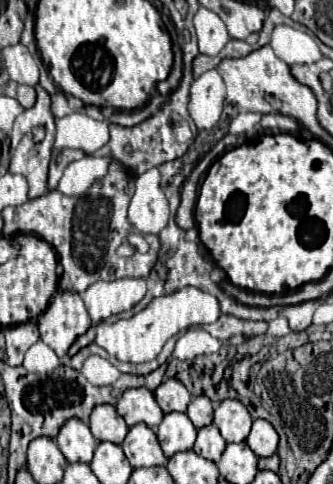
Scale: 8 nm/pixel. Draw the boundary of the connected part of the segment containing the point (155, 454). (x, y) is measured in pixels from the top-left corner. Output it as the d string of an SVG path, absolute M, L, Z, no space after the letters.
M143 423L133 425L129 429L121 447L133 467L157 467L167 463L167 457L161 451L155 431Z

